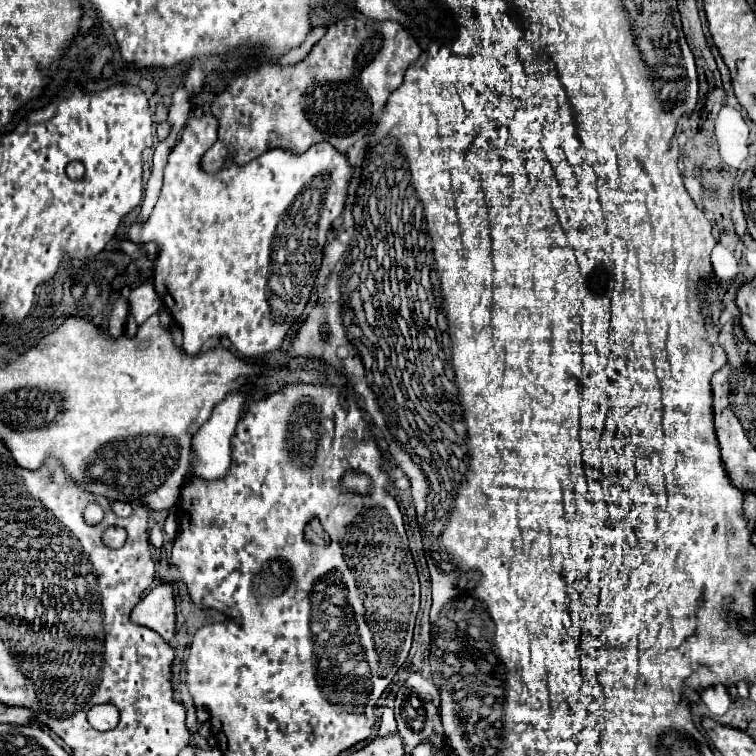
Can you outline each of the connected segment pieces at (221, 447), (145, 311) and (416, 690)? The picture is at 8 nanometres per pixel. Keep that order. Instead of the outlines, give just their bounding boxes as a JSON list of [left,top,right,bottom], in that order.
[[192,393,244,479],[128,281,160,326],[396,673,444,749]]

